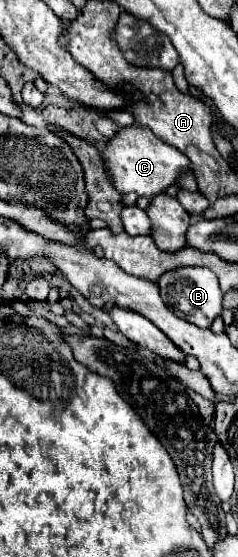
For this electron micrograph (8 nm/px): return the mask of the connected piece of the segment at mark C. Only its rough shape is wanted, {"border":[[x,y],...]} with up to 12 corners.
{"border":[[141,125],[109,139],[117,191],[149,199],[191,171],[181,151]]}

